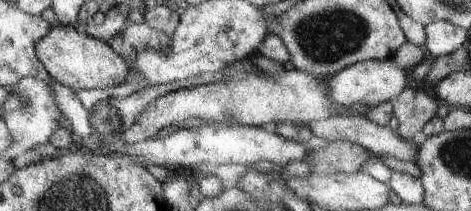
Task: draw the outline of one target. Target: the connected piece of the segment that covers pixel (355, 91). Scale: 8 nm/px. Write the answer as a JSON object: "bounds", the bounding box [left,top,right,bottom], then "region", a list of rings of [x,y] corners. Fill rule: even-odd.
{"bounds":[326,60,406,108],"region":[[[368,60],[368,62],[356,62],[344,70],[340,70],[336,76],[326,80],[328,86],[328,100],[332,104],[338,104],[340,108],[350,106],[364,106],[364,108],[376,108],[384,102],[396,100],[396,96],[406,86],[406,70],[394,66],[392,60]]]}

